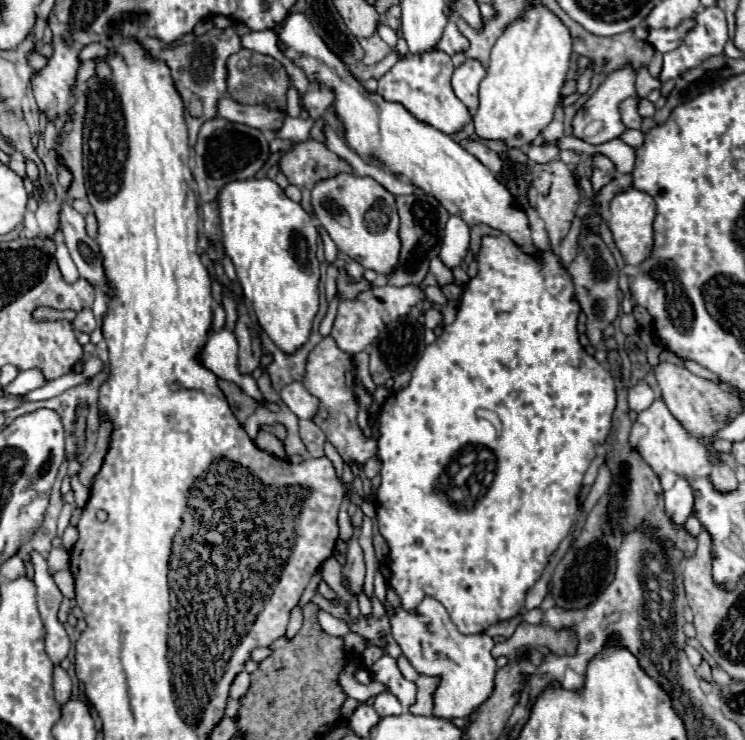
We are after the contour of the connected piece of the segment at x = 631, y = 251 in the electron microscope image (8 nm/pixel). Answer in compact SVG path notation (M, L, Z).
M634 186L618 192L610 200L610 218L608 218L608 228L612 232L614 244L620 250L622 258L626 264L638 266L652 250L652 222L656 216L656 204L654 198L642 190L636 190Z

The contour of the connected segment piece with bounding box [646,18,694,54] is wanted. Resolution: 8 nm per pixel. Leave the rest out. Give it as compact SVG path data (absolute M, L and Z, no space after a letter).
M690 18L690 20L682 22L680 26L672 28L672 30L668 30L668 28L650 30L650 32L648 32L648 38L646 38L646 44L650 44L654 50L658 50L658 52L662 52L662 54L664 54L664 52L670 52L670 50L678 48L678 44L682 44L682 38L684 38L684 34L692 28L692 24L694 24L694 20Z

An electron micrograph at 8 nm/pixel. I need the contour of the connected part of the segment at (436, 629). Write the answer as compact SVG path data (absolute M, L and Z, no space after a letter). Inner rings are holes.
M380 566L380 572L386 578L384 606L392 610L392 616L388 616L392 638L396 640L402 654L410 660L418 674L440 678L440 684L434 690L434 716L466 718L490 696L494 688L496 660L490 654L490 650L494 648L494 640L486 634L462 636L450 622L446 608L432 596L426 596L414 612L406 612L402 608L400 596L390 586L388 566Z

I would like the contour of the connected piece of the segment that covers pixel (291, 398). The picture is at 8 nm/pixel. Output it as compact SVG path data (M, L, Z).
M290 382L280 390L280 400L298 416L298 418L312 418L318 408L318 400L306 392L300 382Z

